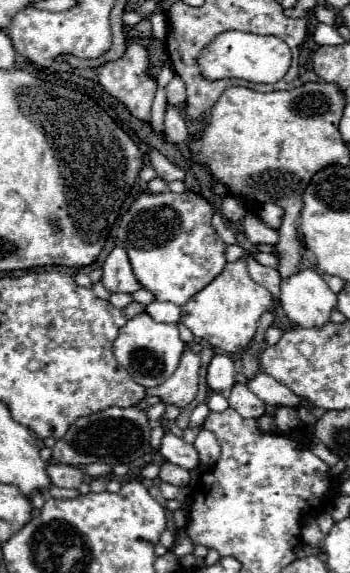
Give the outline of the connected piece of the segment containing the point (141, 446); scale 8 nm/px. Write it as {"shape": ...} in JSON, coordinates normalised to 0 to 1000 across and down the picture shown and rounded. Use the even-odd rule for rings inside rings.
{"shape":[[[374,709],[374,712],[306,712],[277,723],[260,723],[249,729],[226,729],[180,764],[163,768],[151,778],[151,803],[163,810],[197,810],[197,813],[231,813],[231,810],[374,810],[391,799],[403,799],[414,789],[426,789],[426,729],[409,712]]]}

